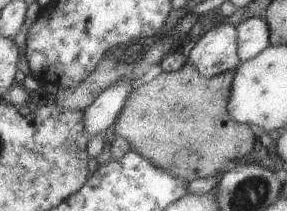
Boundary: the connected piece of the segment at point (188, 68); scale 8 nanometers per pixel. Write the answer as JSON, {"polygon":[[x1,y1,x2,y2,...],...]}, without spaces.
{"polygon":[[187,62,176,72,162,72,149,83,138,85,126,101,126,106,118,117,117,123,111,132,111,137,126,137,132,145,133,151,148,157,158,169,170,171,174,177,185,181,195,181,200,178,209,178,221,172,226,161,243,161,254,149,256,135,252,125,234,121,228,113,228,101,232,93,238,69,220,73,216,77,204,77,195,64]]}

